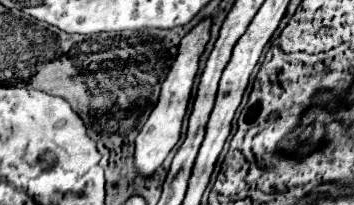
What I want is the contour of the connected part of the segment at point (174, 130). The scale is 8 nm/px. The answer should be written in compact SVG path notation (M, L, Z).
M203 18L191 32L187 32L179 44L179 52L173 60L173 66L161 86L159 92L159 100L149 116L149 120L145 122L145 126L141 128L141 132L135 138L135 154L133 154L133 164L135 170L143 176L149 178L153 176L153 172L163 164L163 160L167 158L167 154L171 152L171 148L177 144L179 134L181 134L181 122L187 110L187 102L191 96L191 84L193 78L197 74L197 64L199 64L199 56L205 50L205 44L209 42L209 30L211 30L211 18Z

